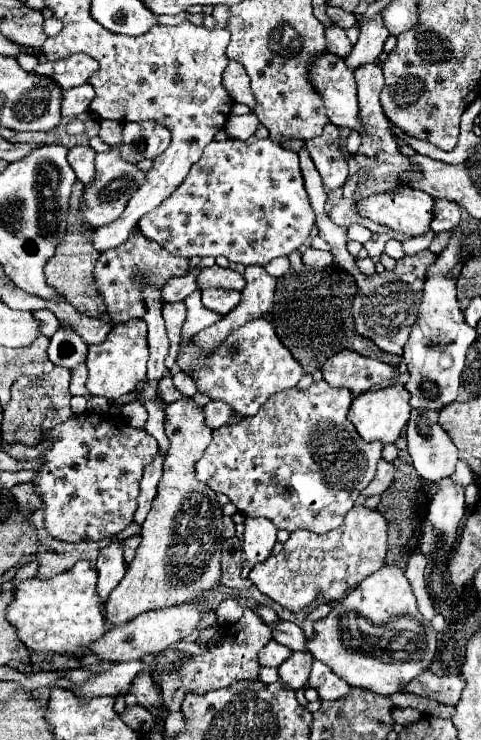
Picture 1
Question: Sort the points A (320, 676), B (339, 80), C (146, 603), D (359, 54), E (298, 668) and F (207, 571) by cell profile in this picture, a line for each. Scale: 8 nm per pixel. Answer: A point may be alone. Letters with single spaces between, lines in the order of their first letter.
A
B
C F
D
E

